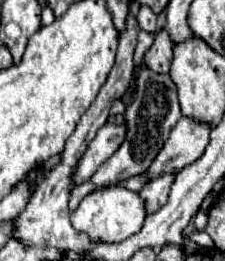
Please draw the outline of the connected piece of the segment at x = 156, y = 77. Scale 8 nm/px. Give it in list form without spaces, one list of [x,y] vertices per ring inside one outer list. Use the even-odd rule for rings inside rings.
[[[141,66],[139,68],[139,76],[137,76],[135,100],[129,104],[129,108],[125,112],[125,120],[127,120],[125,142],[119,146],[119,150],[107,162],[103,162],[99,166],[99,170],[91,176],[91,180],[85,180],[83,184],[75,184],[73,186],[71,200],[69,200],[69,212],[75,212],[79,202],[87,194],[91,194],[93,190],[103,188],[103,186],[111,186],[111,184],[119,184],[123,180],[129,180],[131,176],[147,172],[151,162],[155,160],[155,156],[163,148],[171,128],[175,126],[175,122],[179,118],[181,118],[181,114],[179,114],[177,90],[175,90],[175,84],[173,84],[171,76],[169,74],[157,74],[157,72],[151,72],[151,70]]]

